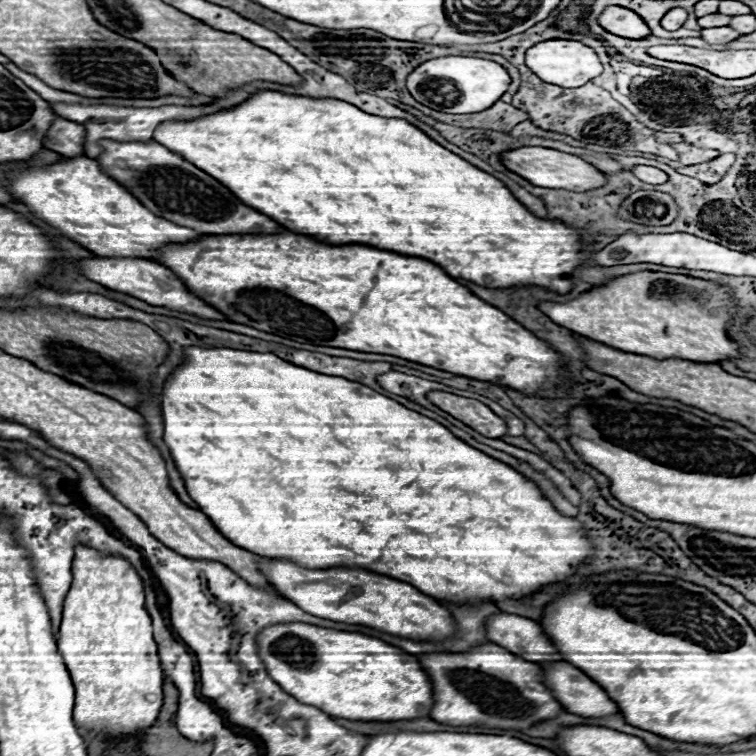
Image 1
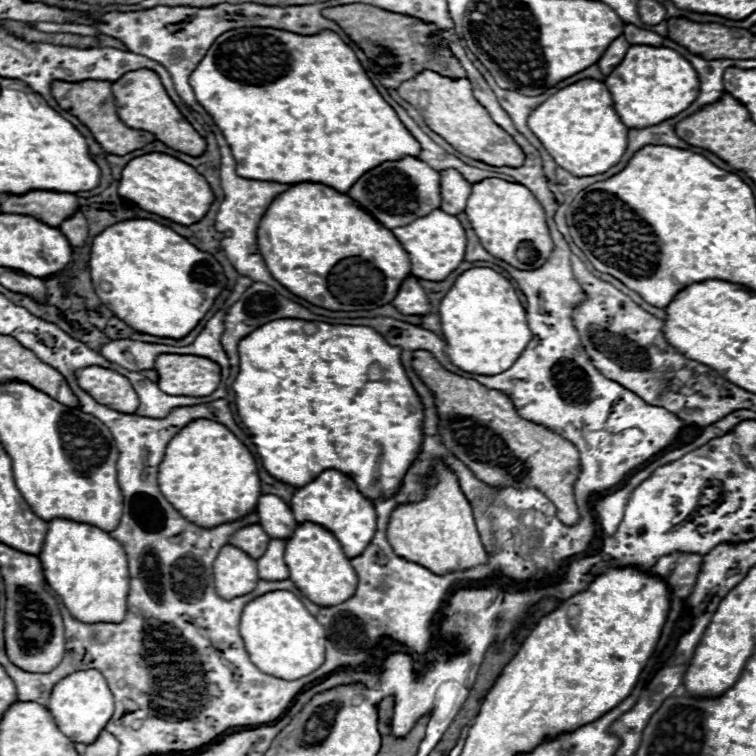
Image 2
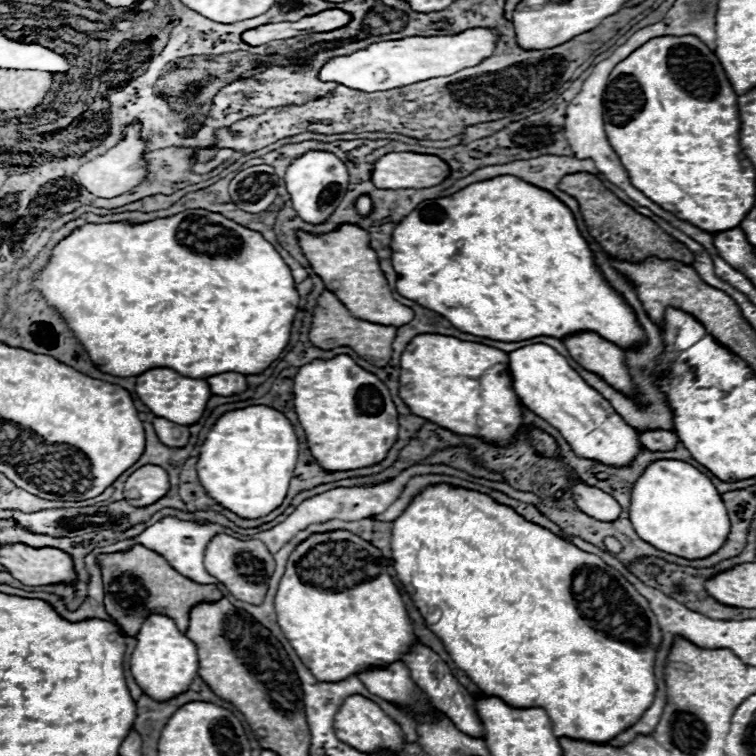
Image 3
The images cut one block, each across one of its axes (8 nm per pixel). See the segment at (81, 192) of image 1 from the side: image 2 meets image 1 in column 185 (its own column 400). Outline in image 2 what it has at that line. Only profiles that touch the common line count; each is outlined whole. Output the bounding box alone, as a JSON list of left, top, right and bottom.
[394,210,466,282]

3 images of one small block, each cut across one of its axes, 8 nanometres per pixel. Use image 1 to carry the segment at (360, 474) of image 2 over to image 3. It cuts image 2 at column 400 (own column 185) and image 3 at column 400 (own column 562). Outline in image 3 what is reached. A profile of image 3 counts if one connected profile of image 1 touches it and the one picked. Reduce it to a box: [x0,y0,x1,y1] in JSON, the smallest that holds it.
[392,484,662,744]

